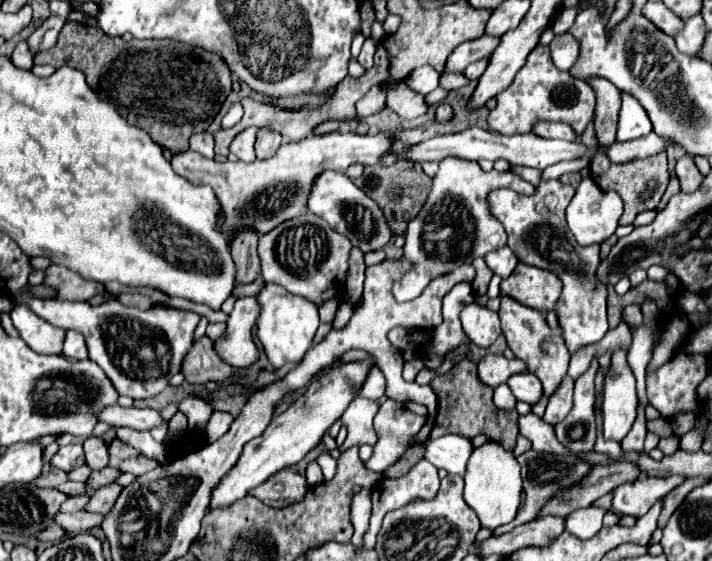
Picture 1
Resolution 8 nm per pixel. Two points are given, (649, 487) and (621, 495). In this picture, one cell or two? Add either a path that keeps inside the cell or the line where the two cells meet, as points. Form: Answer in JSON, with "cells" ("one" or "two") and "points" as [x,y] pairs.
{"cells":"one","points":[[627,490],[620,493]]}

